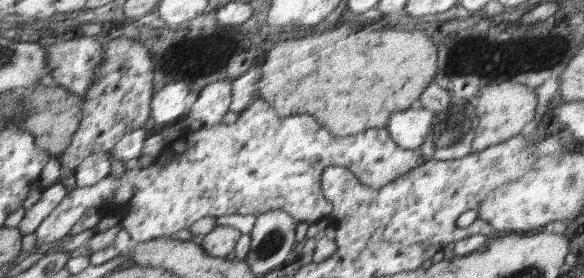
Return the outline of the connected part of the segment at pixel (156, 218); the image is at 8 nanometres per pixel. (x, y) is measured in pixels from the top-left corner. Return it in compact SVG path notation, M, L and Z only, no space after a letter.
M262 98L256 99L250 106L246 106L246 110L242 110L242 112L240 112L239 118L236 120L236 122L232 124L216 124L216 126L200 128L200 130L193 132L191 130L187 130L178 136L174 141L158 147L153 154L155 156L155 160L153 164L148 166L146 169L134 168L134 170L129 170L126 175L121 176L120 179L117 178L117 175L116 178L114 178L114 176L109 174L106 179L103 179L95 186L90 186L89 188L81 188L78 186L69 194L69 197L62 202L62 205L58 206L58 208L54 210L53 214L45 220L42 226L36 230L35 235L37 238L37 246L48 244L49 242L56 242L56 240L60 240L68 236L70 232L74 230L74 226L78 225L78 220L82 218L83 214L86 214L86 212L90 211L90 209L98 208L100 208L102 218L109 215L114 215L117 212L123 213L124 218L122 221L120 221L120 225L122 225L122 229L130 232L133 243L141 243L159 237L170 237L172 234L180 232L184 229L188 229L196 221L207 216L218 218L221 216L239 214L254 215L254 217L258 217L271 210L283 210L283 212L286 212L289 216L292 216L292 219L294 219L297 223L307 222L312 224L314 221L318 221L320 217L328 218L329 216L332 216L334 210L333 204L326 200L324 196L324 190L322 190L321 187L321 178L323 177L324 171L329 169L330 166L348 167L349 170L357 176L360 182L365 184L365 186L368 186L373 190L380 190L384 186L389 185L390 182L393 182L404 174L408 174L410 170L417 169L417 166L421 166L423 162L426 162L426 160L422 158L419 153L412 150L405 150L401 146L398 146L398 143L394 142L393 138L390 138L389 130L386 128L373 128L364 130L364 132L358 134L346 136L334 135L330 131L329 127L322 126L317 119L314 120L314 118L312 118L312 116L308 116L308 114L298 114L288 117L282 117L281 115L278 115L273 106L270 106L269 102Z

